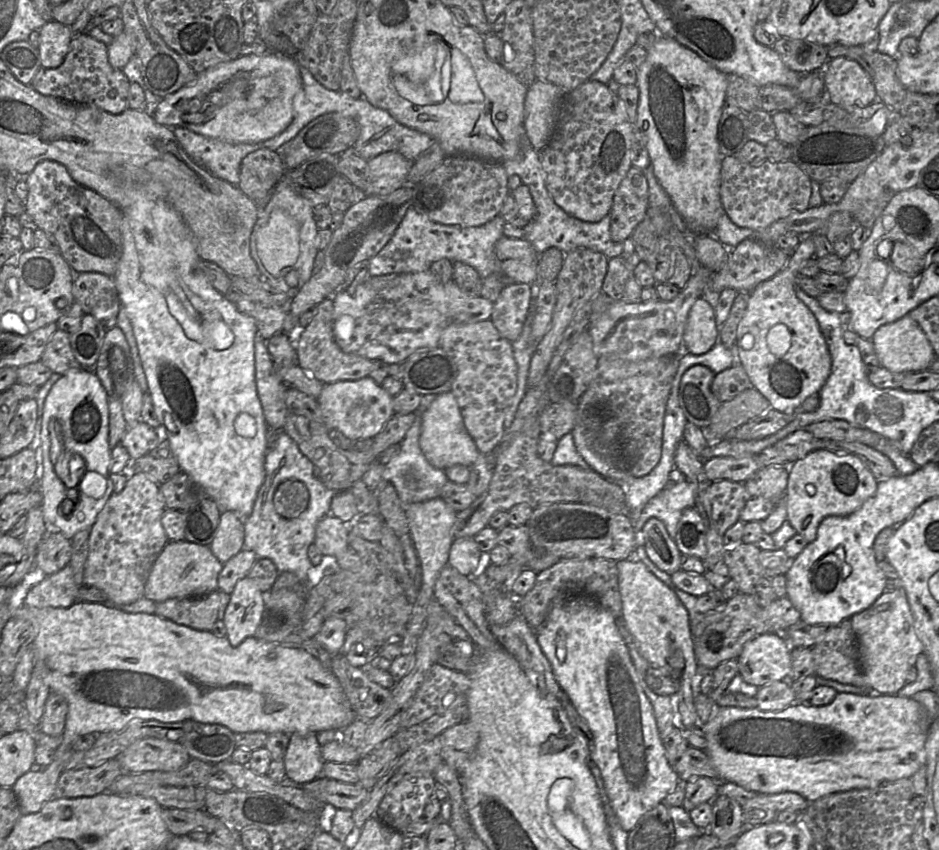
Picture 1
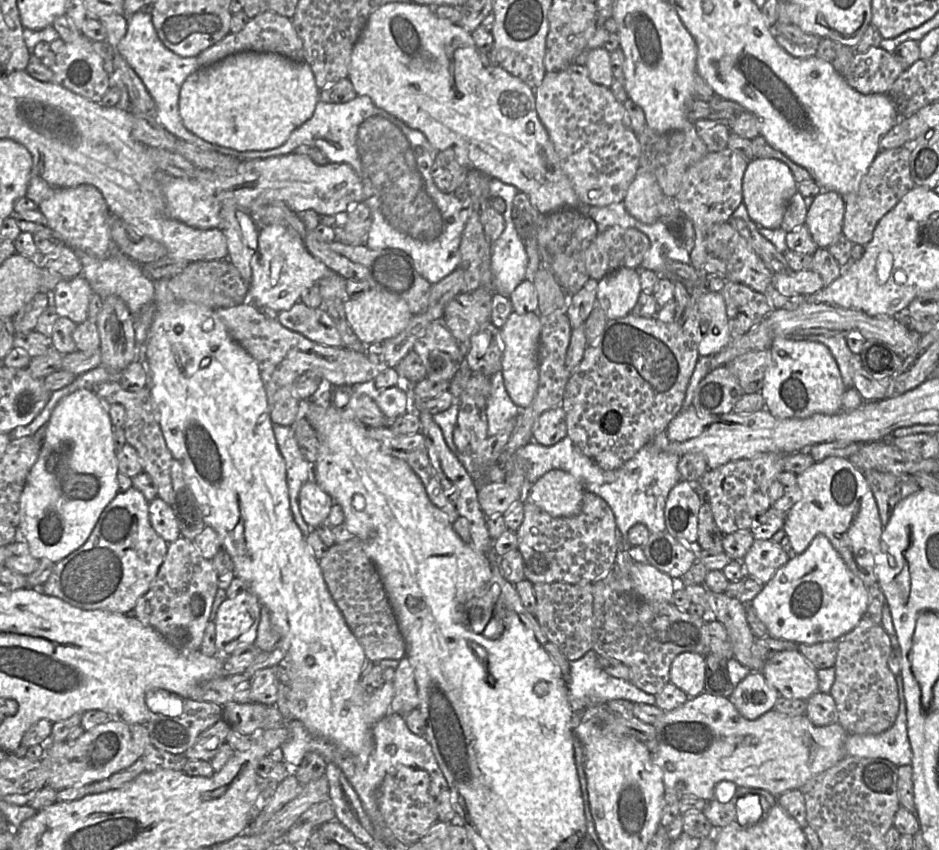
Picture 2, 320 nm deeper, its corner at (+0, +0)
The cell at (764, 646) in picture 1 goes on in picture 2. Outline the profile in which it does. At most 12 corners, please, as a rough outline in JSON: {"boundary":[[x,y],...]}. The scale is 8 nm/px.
{"boundary":[[799,650],[765,662],[762,674],[781,697],[808,700],[817,670]]}

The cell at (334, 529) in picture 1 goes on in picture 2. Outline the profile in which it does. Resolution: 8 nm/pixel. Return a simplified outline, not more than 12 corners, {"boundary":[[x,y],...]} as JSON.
{"boundary":[[314,479],[298,500],[311,528],[327,522],[334,501]]}

